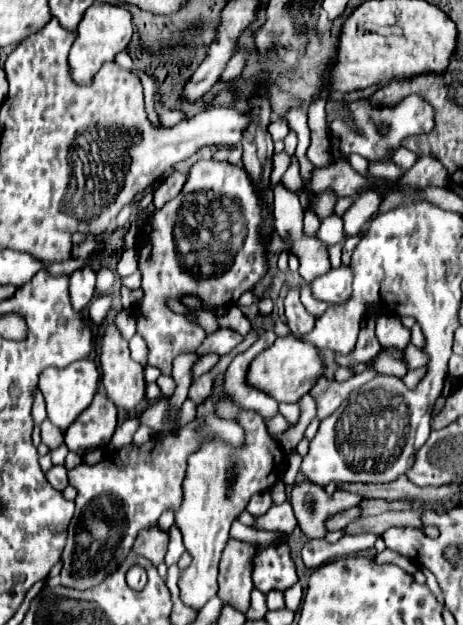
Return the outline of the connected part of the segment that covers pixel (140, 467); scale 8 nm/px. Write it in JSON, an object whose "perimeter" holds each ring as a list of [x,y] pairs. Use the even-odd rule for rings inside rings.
{"perimeter":[[[205,400],[197,406],[197,418],[189,426],[175,428],[169,434],[157,434],[143,446],[129,444],[93,466],[79,464],[69,470],[69,484],[77,488],[77,498],[61,556],[61,586],[87,590],[101,584],[127,558],[139,530],[157,524],[163,512],[179,510],[183,502],[181,482],[185,478],[187,458],[197,450],[199,428],[203,434],[217,434],[235,446],[243,440],[243,430],[233,420],[217,420],[213,408],[209,408],[209,400]]]}

